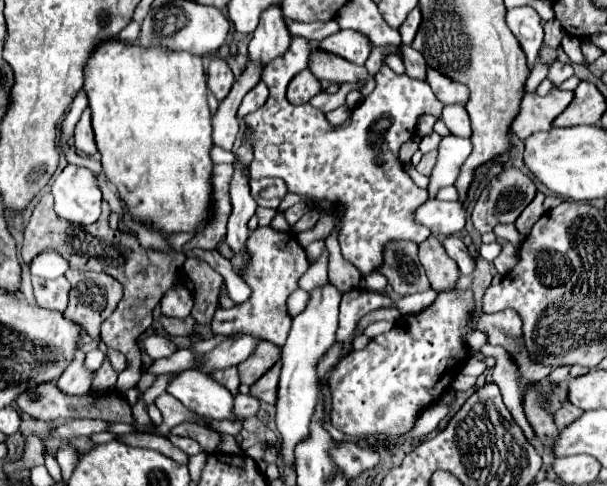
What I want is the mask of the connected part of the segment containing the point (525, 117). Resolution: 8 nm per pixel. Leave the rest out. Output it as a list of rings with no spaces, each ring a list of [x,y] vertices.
[[[554,89],[546,97],[528,93],[522,99],[520,113],[512,123],[512,131],[520,139],[528,139],[538,131],[550,131],[554,119],[570,105],[572,99],[574,99],[572,91],[560,91],[560,89]]]

